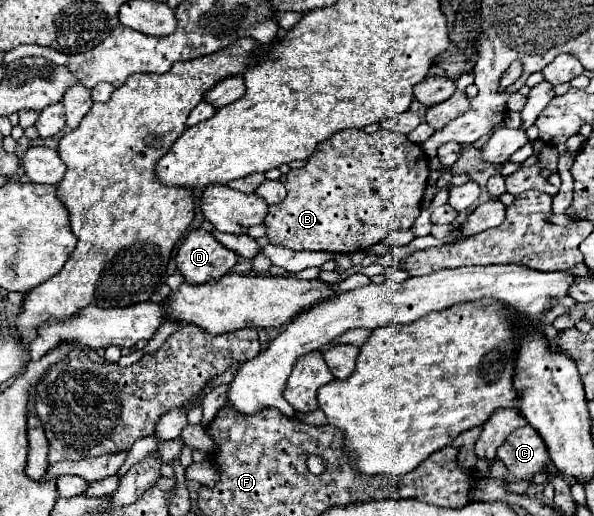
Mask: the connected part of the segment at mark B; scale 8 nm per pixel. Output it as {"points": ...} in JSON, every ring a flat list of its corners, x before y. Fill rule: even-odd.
{"points":[[341,130,335,132,331,138,327,138,323,144,319,144,317,152,313,156,307,158,307,164,299,170,291,170,287,174,285,186,287,186,287,196,283,202,269,206,269,214,265,218,265,226,267,226,267,238,273,246,281,246,281,248,289,248,289,250,323,250,323,252,333,252,333,254,353,254,353,252,361,252,371,248,373,244,379,244,389,232,399,232,399,230,409,230,411,224,415,222,415,218,421,212,421,198,423,192,427,188,427,178,429,178,429,156,425,156,425,152,421,150,421,146,413,144,405,134,395,134,395,132,387,132,387,130,377,130,375,134,365,134,363,130]]}

